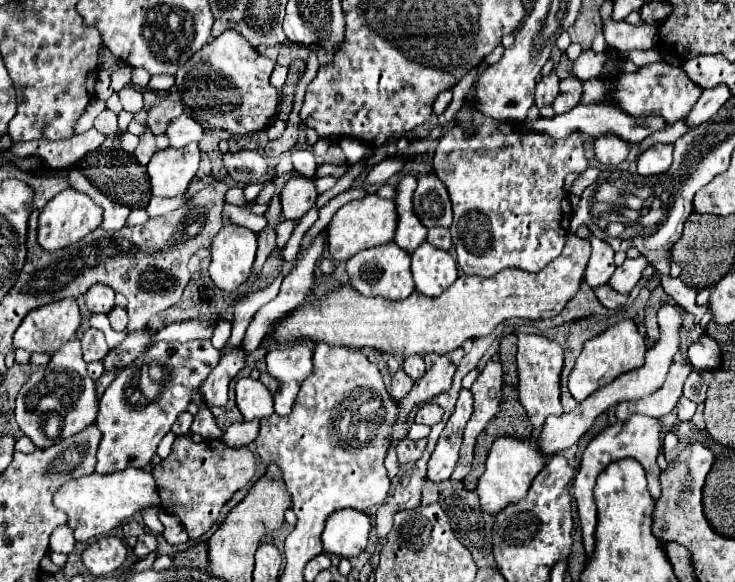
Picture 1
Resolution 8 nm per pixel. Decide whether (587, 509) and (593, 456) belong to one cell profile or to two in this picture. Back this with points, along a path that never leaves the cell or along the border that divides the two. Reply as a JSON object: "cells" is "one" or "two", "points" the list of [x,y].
{"cells":"one","points":[[581,480]]}

